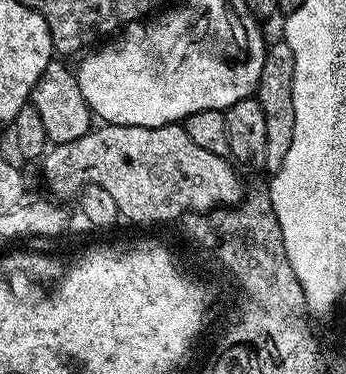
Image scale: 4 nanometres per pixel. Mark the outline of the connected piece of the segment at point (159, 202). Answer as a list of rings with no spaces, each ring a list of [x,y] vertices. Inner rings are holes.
[[[106,123],[99,126],[90,129],[82,138],[52,145],[46,151],[41,166],[43,176],[53,193],[63,198],[71,195],[74,197],[86,183],[99,185],[113,197],[120,215],[124,219],[134,220],[137,224],[161,224],[164,220],[177,219],[180,221],[186,213],[204,214],[213,211],[214,208],[240,204],[243,183],[241,184],[240,178],[237,177],[238,169],[226,157],[210,154],[207,150],[195,146],[195,142],[187,138],[187,130],[180,123],[154,128]]]

